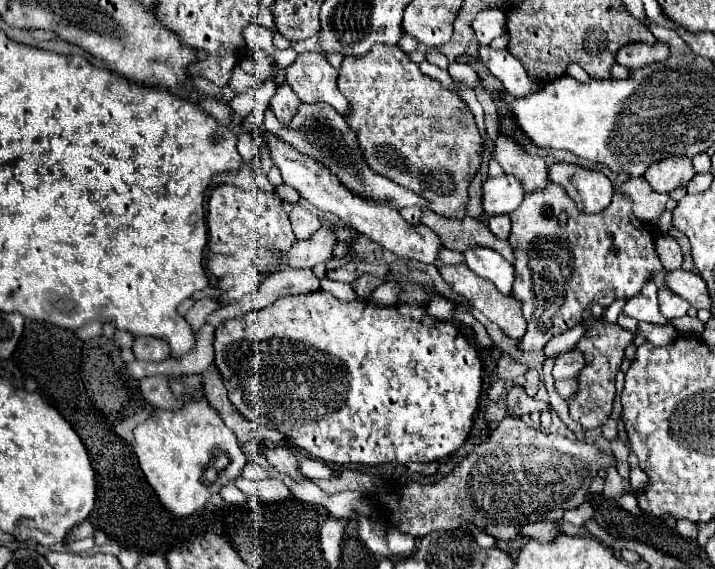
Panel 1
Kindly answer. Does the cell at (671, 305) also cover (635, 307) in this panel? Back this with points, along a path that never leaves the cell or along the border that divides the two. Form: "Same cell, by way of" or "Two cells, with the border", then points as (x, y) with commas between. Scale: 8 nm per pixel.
Two cells, with the border (659, 289), (657, 291), (657, 299), (659, 302), (660, 312), (662, 312), (662, 314), (669, 320)

